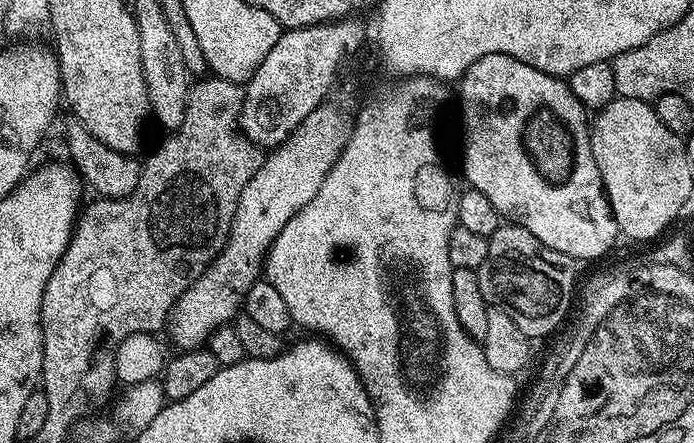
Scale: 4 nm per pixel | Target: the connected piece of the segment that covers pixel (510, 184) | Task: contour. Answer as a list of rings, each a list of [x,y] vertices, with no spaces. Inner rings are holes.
[[[486,54],[464,71],[458,87],[467,183],[486,194],[505,221],[530,230],[550,250],[558,250],[576,262],[606,255],[618,240],[618,229],[594,162],[589,109],[578,102],[567,79],[526,66],[526,62],[518,62],[510,54]]]

